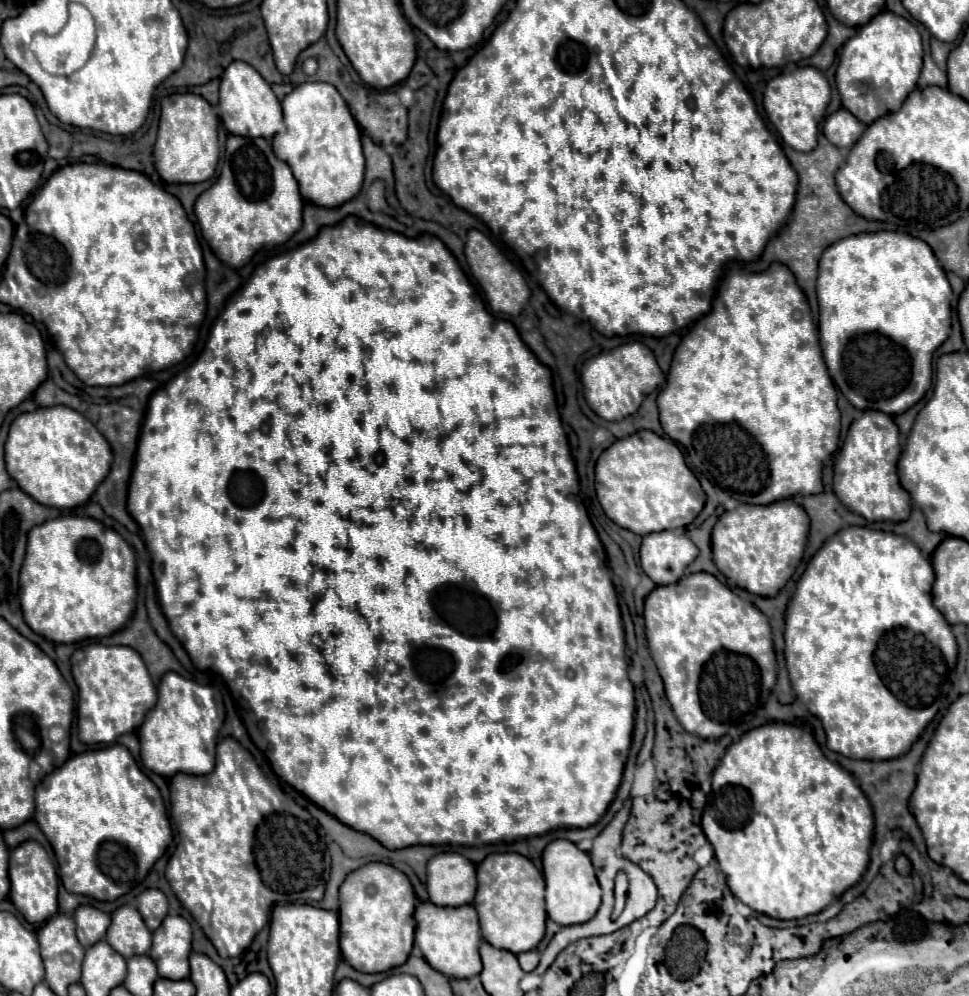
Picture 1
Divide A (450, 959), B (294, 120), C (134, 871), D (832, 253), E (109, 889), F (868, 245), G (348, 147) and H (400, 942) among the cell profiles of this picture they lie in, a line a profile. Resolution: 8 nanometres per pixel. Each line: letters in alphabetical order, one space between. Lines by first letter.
A
B G
C E
D F
H

